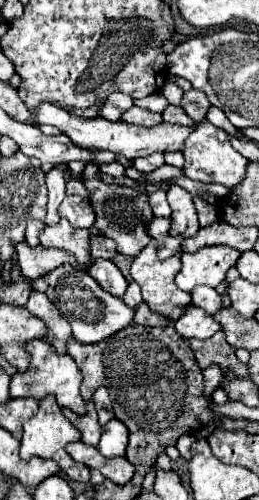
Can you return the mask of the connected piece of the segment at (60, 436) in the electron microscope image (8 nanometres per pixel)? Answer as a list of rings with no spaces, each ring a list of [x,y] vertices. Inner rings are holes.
[[[48,396],[40,402],[40,408],[38,408],[38,414],[34,418],[30,418],[26,424],[24,424],[24,436],[22,436],[22,444],[20,444],[20,456],[24,460],[28,460],[30,456],[40,456],[40,458],[48,458],[48,460],[54,460],[58,462],[60,470],[70,478],[70,480],[76,480],[76,482],[88,482],[90,480],[90,470],[88,466],[84,464],[78,464],[70,458],[70,454],[66,452],[66,444],[70,442],[80,442],[80,432],[74,428],[74,424],[70,424],[60,406],[56,404],[56,398],[54,396]],[[42,452],[52,452],[52,454],[42,454]]]

